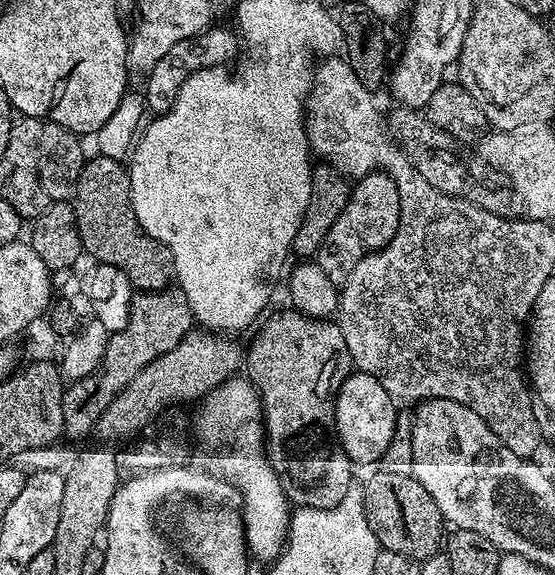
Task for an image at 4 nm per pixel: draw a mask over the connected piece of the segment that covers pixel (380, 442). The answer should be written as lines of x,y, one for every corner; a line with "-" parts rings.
351,372
347,379
338,383
333,394
334,429
337,445
347,453
352,464
378,463
387,450
391,438
397,433
395,426
396,399
377,379
362,372

